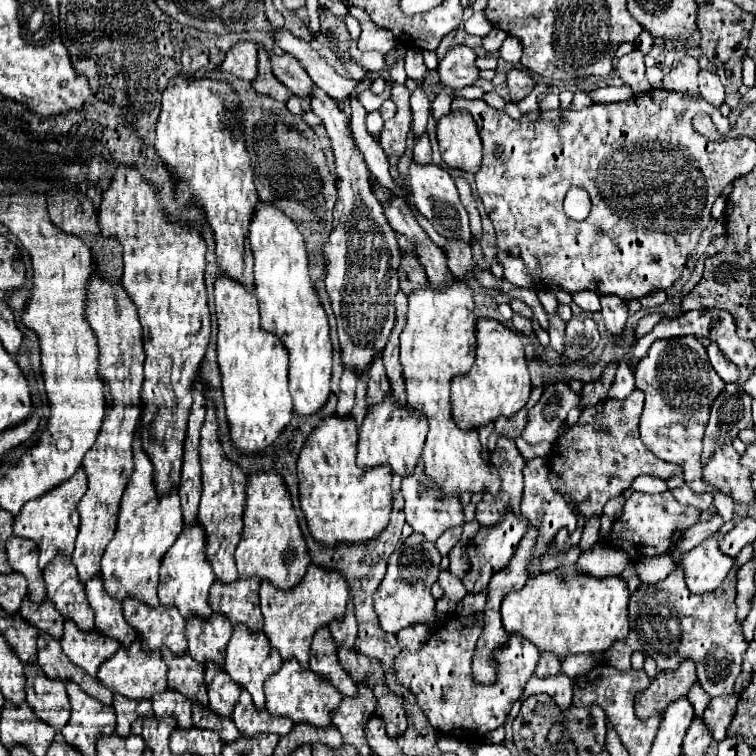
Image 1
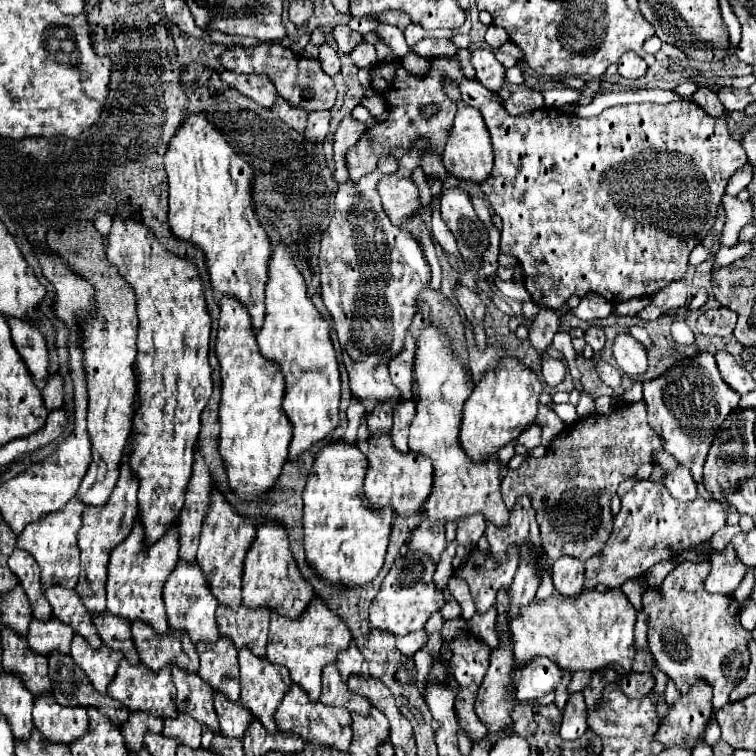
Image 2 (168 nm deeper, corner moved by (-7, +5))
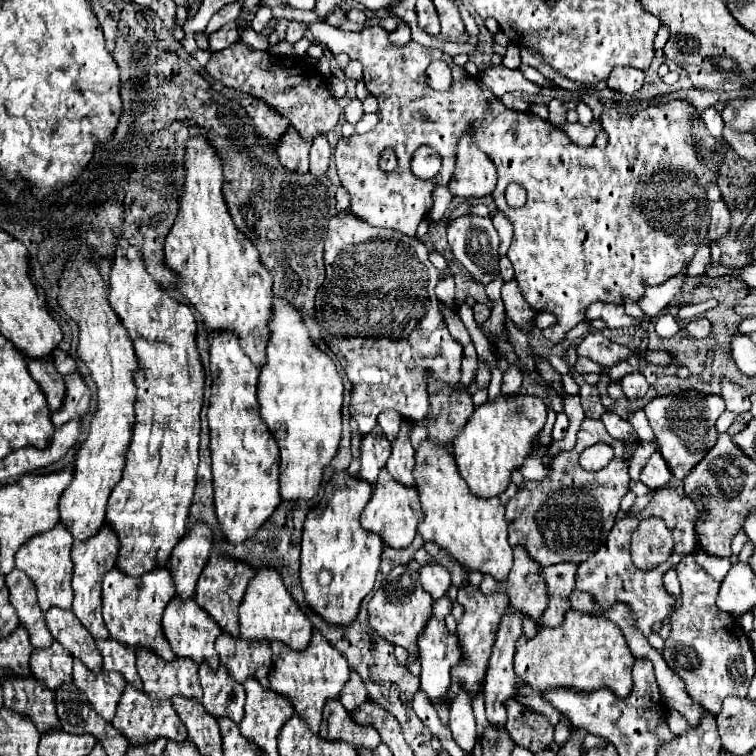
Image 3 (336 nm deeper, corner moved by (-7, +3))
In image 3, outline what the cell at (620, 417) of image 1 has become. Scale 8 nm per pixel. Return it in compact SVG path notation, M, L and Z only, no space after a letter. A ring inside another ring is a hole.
M585 417L581 423L581 429L577 433L577 445L571 451L561 451L557 455L553 455L549 459L549 475L541 481L529 481L525 479L523 485L517 487L515 497L511 497L511 501L505 505L507 513L505 519L509 523L509 543L511 545L525 545L529 555L543 567L547 565L555 565L555 563L563 563L563 561L573 561L575 565L579 565L581 561L589 559L593 553L597 553L597 549L603 545L605 537L609 535L609 531L615 525L615 515L619 511L619 501L621 497L629 491L629 467L627 467L627 459L625 459L625 443L619 439L613 439L607 429L601 429L601 421L597 419L589 419ZM595 443L609 443L615 449L615 457L613 461L603 467L601 471L585 471L579 465L579 455L595 445Z

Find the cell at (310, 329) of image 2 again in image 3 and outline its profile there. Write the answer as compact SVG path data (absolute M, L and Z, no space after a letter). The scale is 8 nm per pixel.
M273 297L273 317L269 319L269 343L267 343L267 363L261 367L259 375L259 405L261 405L261 417L271 429L271 433L279 441L281 451L281 499L295 501L295 499L313 499L317 495L321 475L325 465L335 457L339 439L341 439L341 403L343 403L343 381L337 373L335 363L331 357L321 351L313 339L309 337L309 331L303 323L301 311L293 307L283 297Z

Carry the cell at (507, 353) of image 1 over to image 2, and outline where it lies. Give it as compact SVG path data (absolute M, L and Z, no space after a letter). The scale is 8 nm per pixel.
M503 353L499 363L483 373L481 383L465 401L459 443L467 457L473 459L473 463L483 463L491 455L497 455L501 447L515 441L535 421L541 389L539 377L525 367L519 357Z

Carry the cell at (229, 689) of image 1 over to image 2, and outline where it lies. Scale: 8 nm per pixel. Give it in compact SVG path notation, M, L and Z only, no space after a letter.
M215 695L215 711L221 723L221 735L231 739L243 739L251 723L249 711L245 711L239 703L225 701L223 695Z

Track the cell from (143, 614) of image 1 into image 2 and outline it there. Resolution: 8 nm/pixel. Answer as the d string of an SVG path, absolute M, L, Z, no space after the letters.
M133 623L133 643L139 653L139 659L151 671L161 671L163 667L177 665L187 673L197 673L199 657L195 645L185 639L185 635L157 635L145 623Z

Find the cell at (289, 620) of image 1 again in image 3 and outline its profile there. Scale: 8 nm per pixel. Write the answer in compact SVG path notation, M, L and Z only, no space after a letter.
M313 631L313 641L309 643L309 649L303 649L301 653L293 653L287 645L281 645L281 641L273 641L271 649L273 649L273 665L269 671L269 683L277 693L283 693L293 699L293 707L299 713L299 717L309 723L313 733L317 733L321 723L323 703L331 697L339 697L351 673L349 663L317 631Z

